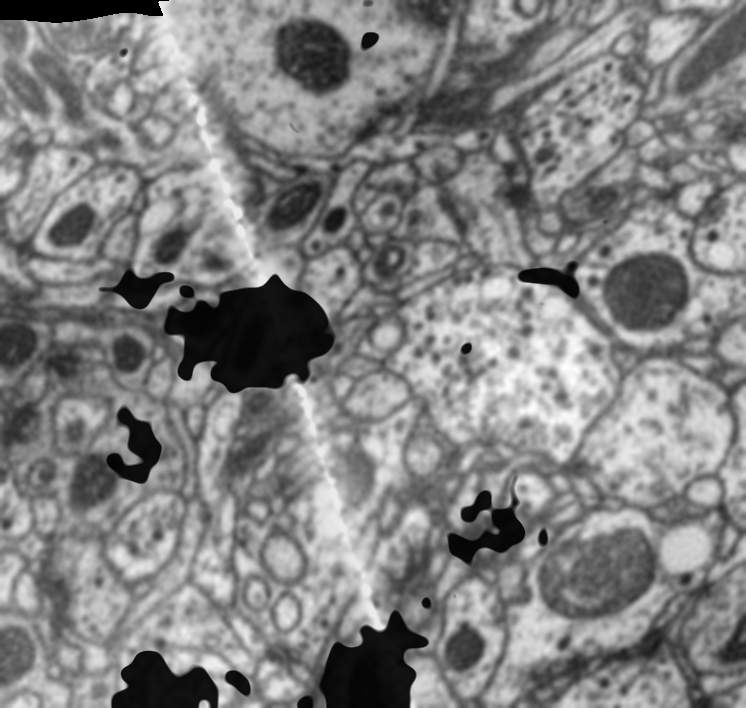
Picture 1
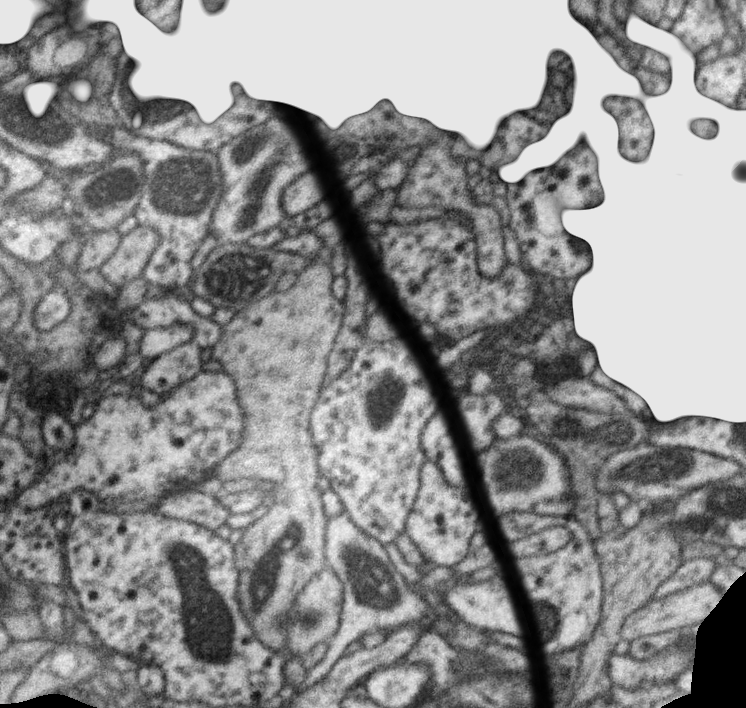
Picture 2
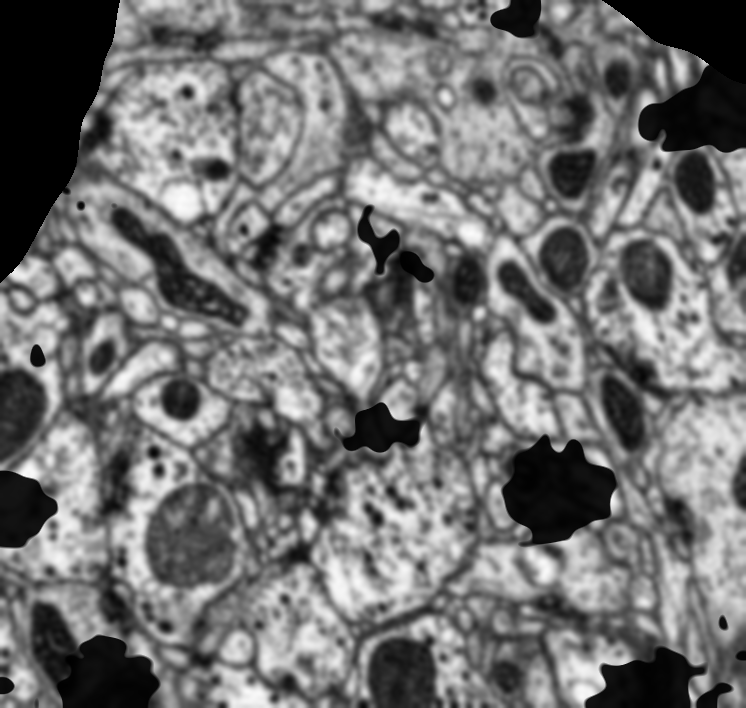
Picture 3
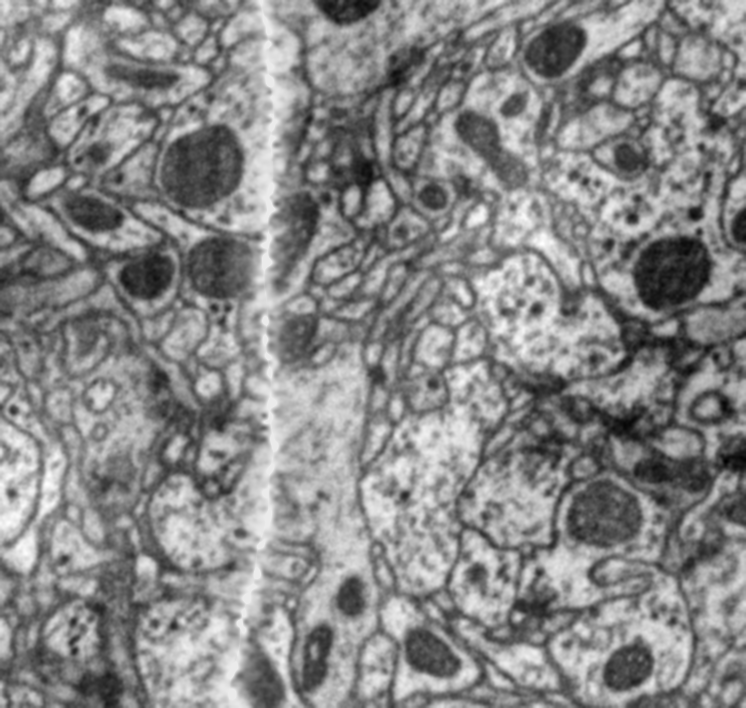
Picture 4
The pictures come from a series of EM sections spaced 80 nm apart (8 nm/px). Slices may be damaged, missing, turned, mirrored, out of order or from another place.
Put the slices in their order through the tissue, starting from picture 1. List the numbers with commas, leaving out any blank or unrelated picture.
1, 3, 4, 2

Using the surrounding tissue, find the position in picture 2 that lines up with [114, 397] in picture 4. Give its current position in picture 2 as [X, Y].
[56, 316]

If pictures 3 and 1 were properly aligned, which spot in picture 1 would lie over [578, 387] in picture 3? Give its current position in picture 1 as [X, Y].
[296, 239]

